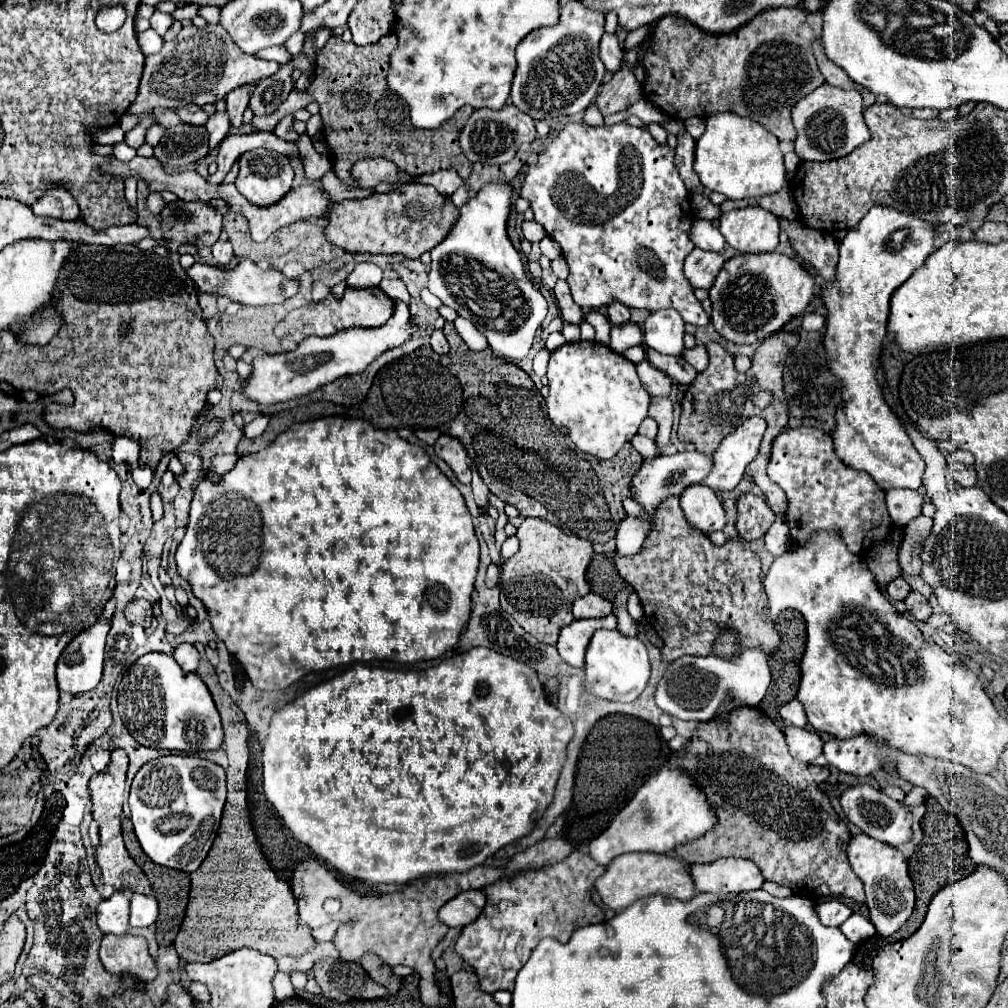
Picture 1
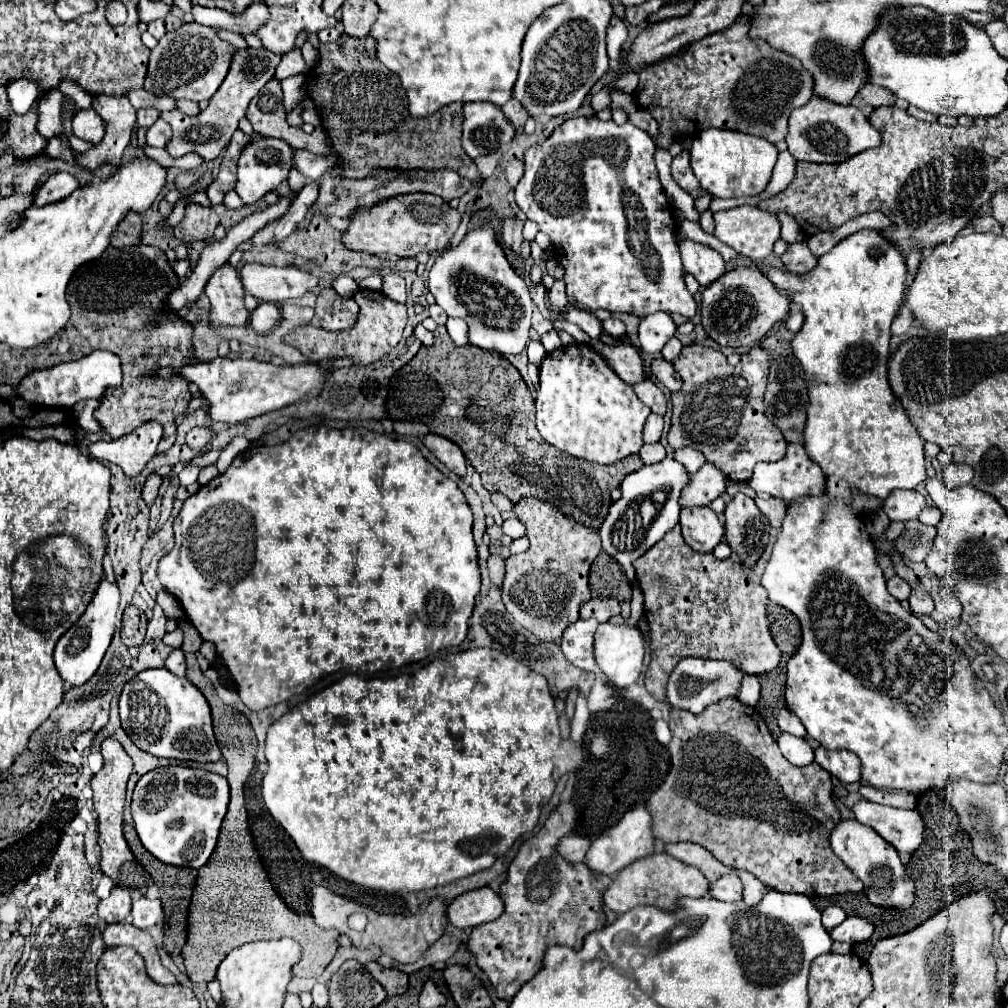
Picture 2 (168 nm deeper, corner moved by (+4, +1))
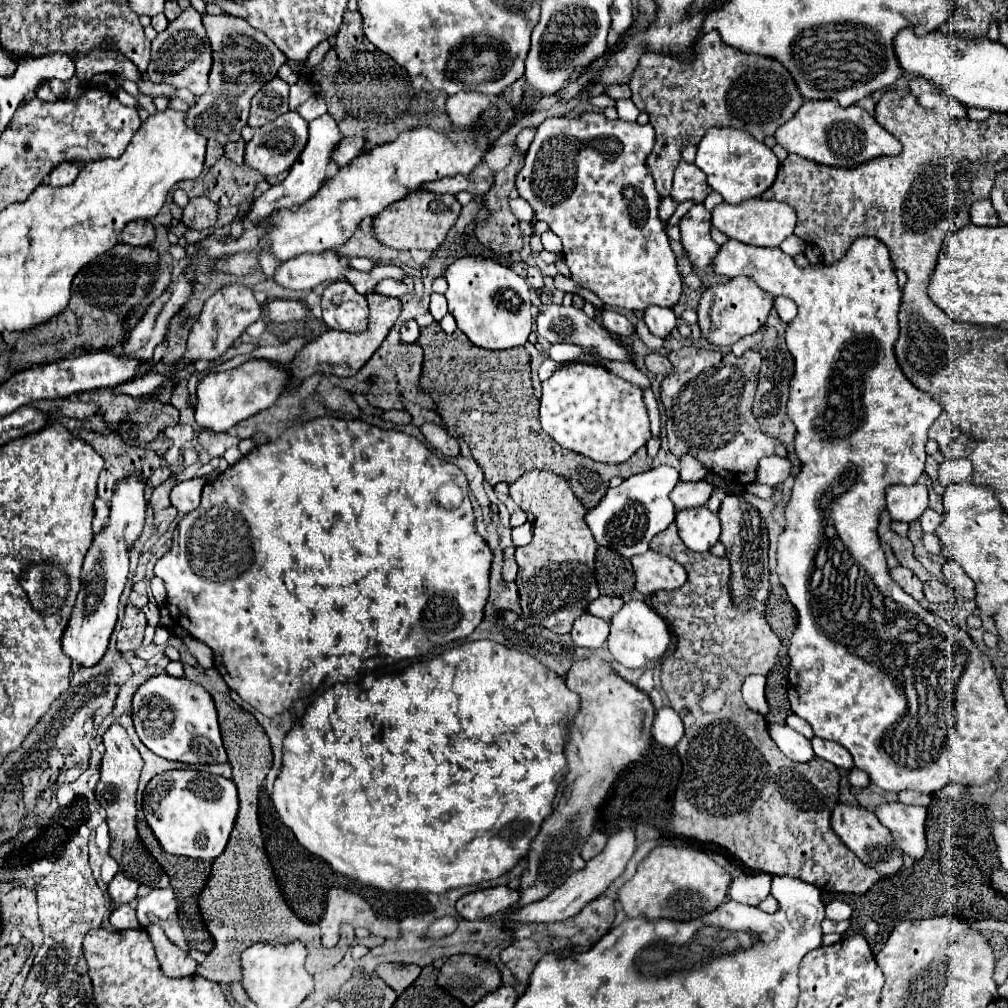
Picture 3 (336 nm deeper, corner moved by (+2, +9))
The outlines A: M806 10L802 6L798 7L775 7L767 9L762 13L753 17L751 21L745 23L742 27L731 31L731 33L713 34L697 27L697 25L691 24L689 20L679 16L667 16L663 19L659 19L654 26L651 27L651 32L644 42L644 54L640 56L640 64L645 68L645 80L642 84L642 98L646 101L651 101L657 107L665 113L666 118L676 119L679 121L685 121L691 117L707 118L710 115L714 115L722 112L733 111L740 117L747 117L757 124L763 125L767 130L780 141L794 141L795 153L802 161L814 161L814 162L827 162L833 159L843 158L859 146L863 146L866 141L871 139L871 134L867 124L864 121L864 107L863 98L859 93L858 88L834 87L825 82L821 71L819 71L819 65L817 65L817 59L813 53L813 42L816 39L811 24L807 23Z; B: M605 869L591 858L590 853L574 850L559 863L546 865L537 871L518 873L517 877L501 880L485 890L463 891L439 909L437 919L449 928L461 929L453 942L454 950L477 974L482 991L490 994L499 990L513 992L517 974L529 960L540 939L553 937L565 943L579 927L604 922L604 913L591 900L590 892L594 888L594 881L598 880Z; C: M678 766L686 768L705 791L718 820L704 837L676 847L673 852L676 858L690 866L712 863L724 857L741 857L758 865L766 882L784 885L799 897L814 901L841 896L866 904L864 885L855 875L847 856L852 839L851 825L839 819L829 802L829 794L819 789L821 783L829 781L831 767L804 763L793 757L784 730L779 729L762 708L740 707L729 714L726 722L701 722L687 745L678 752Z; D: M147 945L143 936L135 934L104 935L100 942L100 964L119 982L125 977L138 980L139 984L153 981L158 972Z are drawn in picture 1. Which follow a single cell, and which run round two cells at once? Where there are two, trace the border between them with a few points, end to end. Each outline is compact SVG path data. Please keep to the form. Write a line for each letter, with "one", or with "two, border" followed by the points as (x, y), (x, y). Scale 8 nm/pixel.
A: two, border (825, 82), (814, 87), (790, 110), (791, 122), (796, 131), (794, 142)
B: two, border (484, 890), (485, 902), (479, 914), (460, 928)
C: one
D: one

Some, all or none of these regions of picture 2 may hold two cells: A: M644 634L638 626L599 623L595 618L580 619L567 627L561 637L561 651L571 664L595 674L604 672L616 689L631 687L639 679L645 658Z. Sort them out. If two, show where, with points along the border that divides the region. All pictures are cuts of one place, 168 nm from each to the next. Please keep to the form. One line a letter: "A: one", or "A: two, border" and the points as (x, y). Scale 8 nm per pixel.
A: two, border (600, 623), (593, 637), (593, 653), (595, 661), (601, 669)

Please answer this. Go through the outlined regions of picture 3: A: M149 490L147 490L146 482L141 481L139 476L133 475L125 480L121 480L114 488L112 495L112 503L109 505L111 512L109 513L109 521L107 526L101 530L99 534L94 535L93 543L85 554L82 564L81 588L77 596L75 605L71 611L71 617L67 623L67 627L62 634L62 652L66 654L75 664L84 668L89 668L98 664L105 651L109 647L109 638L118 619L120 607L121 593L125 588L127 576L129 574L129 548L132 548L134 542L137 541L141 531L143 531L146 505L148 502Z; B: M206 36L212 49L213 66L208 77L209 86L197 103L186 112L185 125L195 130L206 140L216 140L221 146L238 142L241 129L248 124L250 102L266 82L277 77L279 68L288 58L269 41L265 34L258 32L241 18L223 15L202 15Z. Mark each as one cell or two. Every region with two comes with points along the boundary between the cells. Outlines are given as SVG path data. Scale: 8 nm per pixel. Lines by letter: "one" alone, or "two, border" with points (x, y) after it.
A: one
B: one

